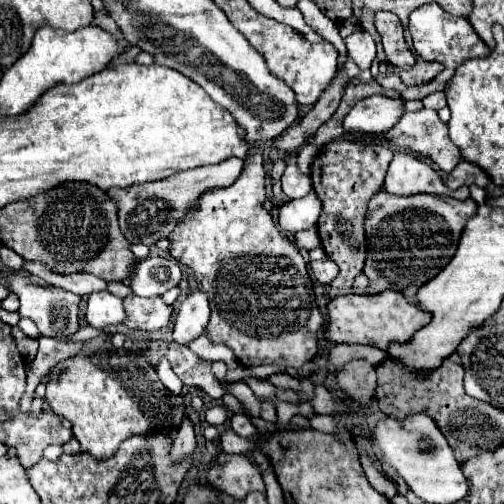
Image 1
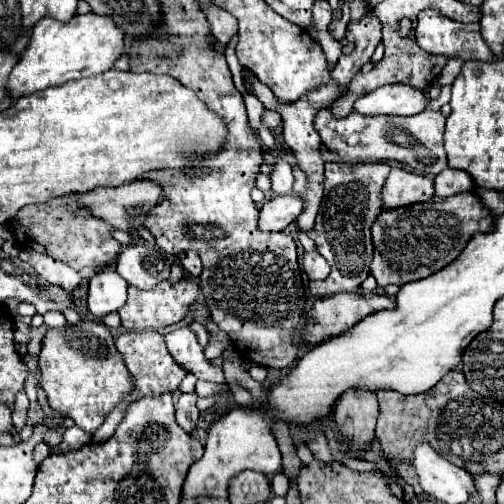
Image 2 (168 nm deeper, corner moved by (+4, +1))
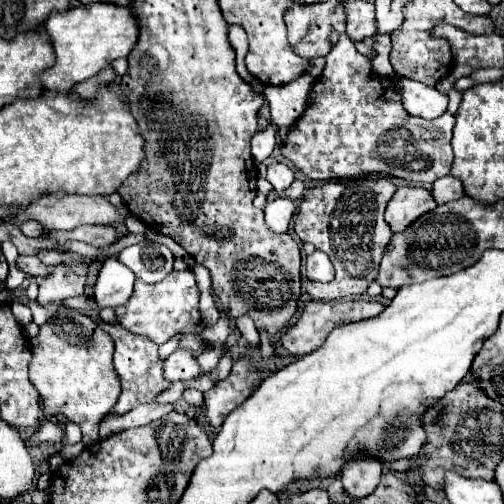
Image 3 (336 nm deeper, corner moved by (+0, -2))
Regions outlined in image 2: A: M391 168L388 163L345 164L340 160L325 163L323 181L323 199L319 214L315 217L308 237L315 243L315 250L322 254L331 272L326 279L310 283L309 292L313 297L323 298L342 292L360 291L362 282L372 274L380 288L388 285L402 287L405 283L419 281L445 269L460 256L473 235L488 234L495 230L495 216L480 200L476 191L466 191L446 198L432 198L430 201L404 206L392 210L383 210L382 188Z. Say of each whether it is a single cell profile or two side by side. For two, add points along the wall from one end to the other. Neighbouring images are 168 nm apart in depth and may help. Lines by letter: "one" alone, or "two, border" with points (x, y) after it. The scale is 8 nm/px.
A: two, border (383, 210), (372, 223), (370, 230), (373, 245), (369, 265), (370, 273)

